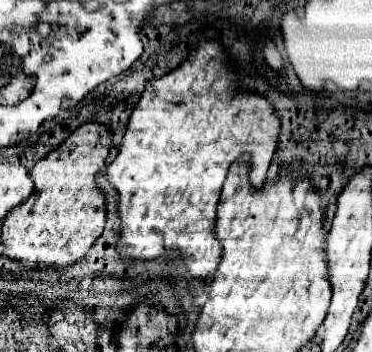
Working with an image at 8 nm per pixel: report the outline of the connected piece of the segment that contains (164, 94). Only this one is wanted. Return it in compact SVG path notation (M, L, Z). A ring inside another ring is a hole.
M206 41L186 63L160 79L152 79L150 85L130 115L116 159L106 169L106 179L118 191L118 215L122 221L116 249L126 265L132 261L162 259L168 251L178 251L190 277L208 281L220 263L220 245L214 231L216 203L228 167L238 157L250 155L250 187L260 189L276 151L280 121L266 99L234 91L240 81L230 69L220 41Z

